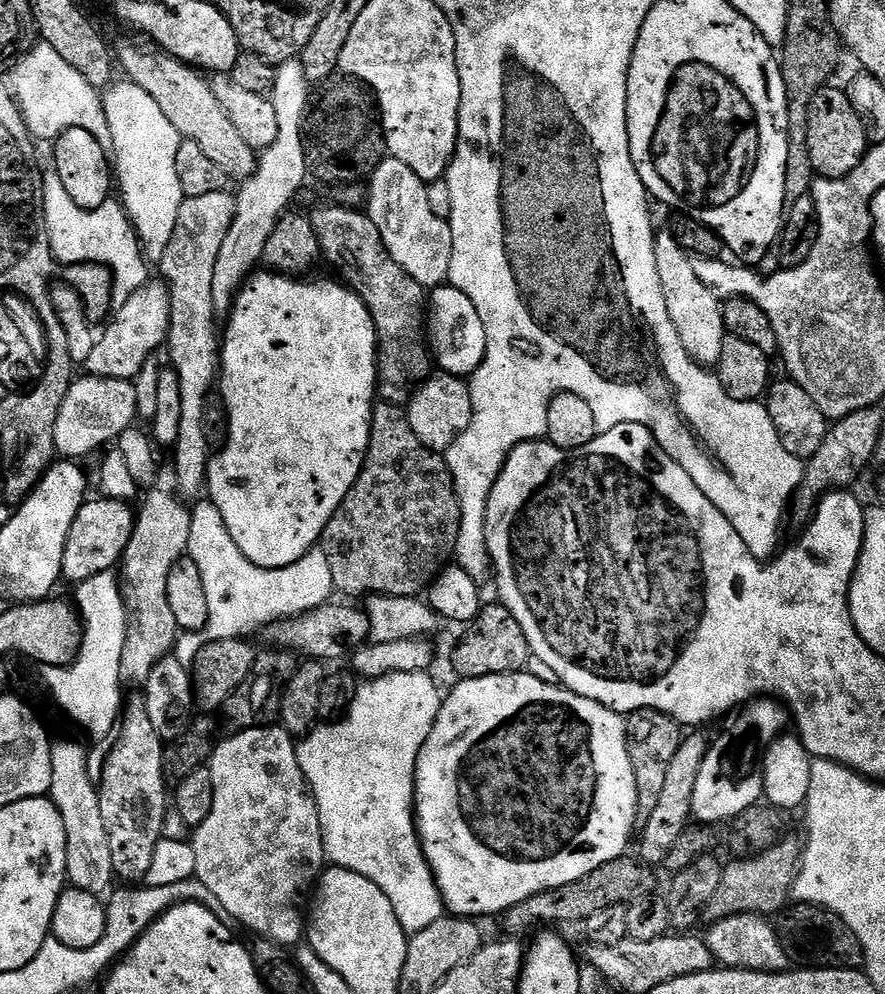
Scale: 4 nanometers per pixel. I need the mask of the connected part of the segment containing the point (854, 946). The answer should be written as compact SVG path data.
M797 903L792 907L783 913L784 921L778 924L780 941L789 957L796 959L797 956L801 965L813 968L863 969L862 942L858 942L858 934L854 934L854 930L850 930L850 926L842 922L842 918L838 918L827 908L817 908L815 904Z

